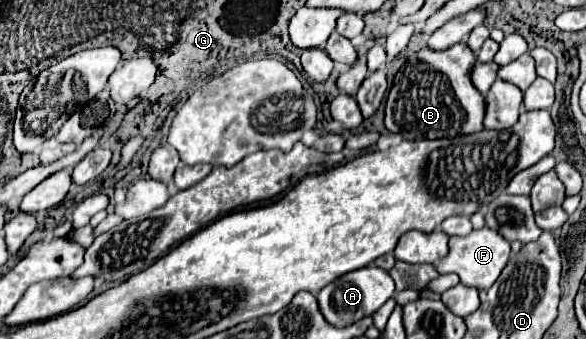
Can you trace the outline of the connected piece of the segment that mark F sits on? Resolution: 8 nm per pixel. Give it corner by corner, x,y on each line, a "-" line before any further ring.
482,228
482,230
472,230
468,236
462,236
462,238
460,236
450,238
448,256
442,258
434,268
438,270
438,274
458,274
460,282
464,286
484,290
496,282
496,278
500,276
508,258
510,258
510,244
494,230

